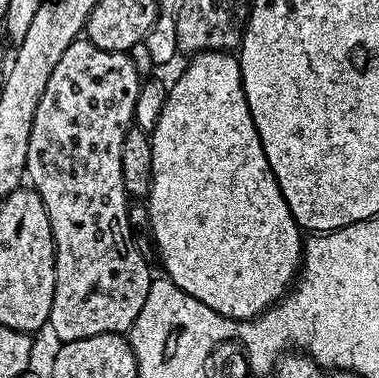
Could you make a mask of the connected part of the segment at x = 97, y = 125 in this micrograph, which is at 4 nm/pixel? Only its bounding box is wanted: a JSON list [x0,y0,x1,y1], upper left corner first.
[25,39,151,342]

